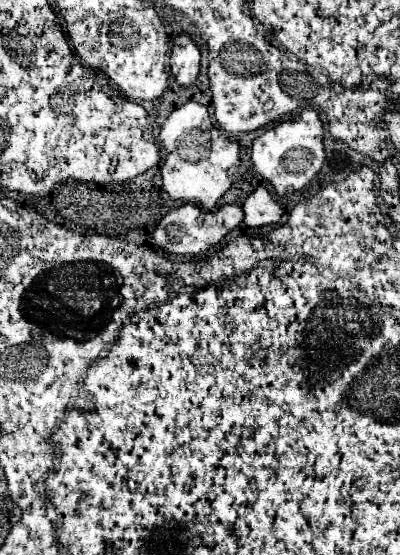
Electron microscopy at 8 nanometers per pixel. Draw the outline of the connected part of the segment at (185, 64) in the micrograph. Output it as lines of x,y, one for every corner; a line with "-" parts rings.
182,35
176,39
172,47
170,67
172,67
172,75
178,81
178,85
184,87
196,81
198,71
200,71
200,51
190,37

